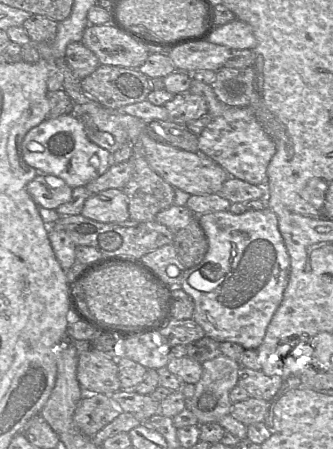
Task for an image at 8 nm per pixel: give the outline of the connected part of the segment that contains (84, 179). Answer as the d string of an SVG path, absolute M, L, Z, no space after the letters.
M73 114L47 118L30 129L21 142L21 155L38 174L61 178L72 189L86 186L110 167L110 152L89 140L81 120Z

